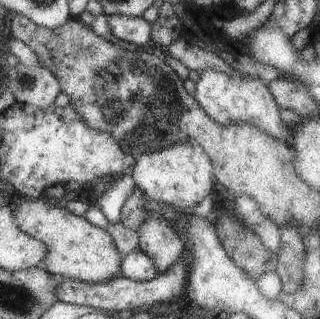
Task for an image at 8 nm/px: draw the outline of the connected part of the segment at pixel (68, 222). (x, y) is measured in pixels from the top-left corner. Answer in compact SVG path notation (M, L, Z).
M26 198L16 211L20 227L29 236L47 244L49 253L44 268L54 276L101 284L110 282L120 273L122 255L112 236L105 228L89 222L84 216L79 217L69 212L65 209L64 201L50 203L43 198Z

